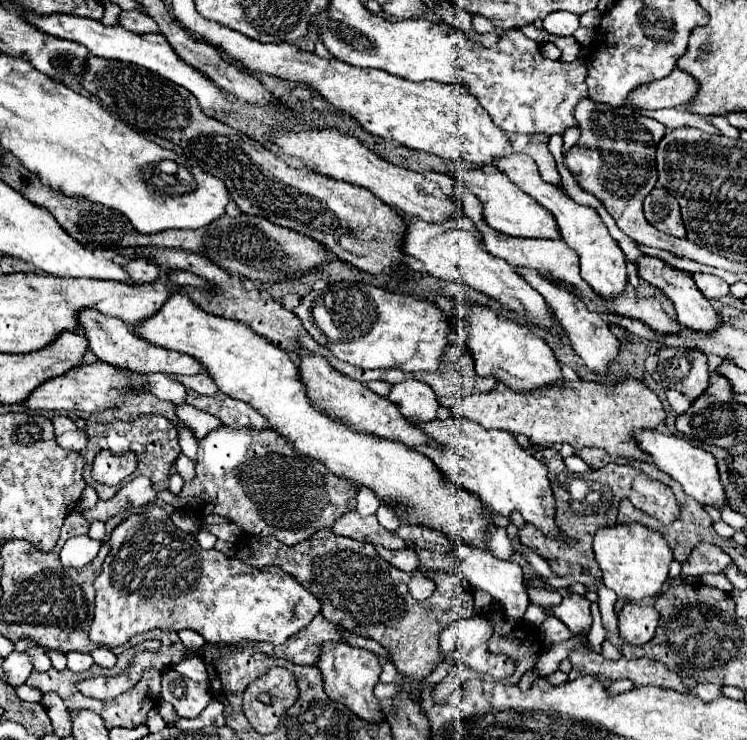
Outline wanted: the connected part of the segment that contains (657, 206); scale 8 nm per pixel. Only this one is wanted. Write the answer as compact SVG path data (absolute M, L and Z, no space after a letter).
M652 189L644 199L644 215L652 227L672 237L686 237L678 201L666 189Z

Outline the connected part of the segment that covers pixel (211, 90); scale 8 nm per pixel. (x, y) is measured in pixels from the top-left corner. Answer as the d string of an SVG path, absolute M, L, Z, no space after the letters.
M26 13L24 19L30 21L30 23L34 23L34 27L40 29L42 33L50 33L50 35L60 37L60 39L82 43L96 57L116 59L116 61L124 61L124 63L134 63L134 65L140 65L140 67L146 67L150 71L158 73L160 77L166 77L168 81L174 81L176 85L188 89L198 99L198 103L200 103L200 107L204 111L206 109L226 111L226 113L232 111L228 99L224 97L224 91L218 85L214 85L206 75L202 75L200 71L196 71L188 63L184 63L174 53L174 49L166 41L166 37L162 37L160 33L156 33L156 35L138 35L138 33L126 31L120 25L106 27L100 21L94 21L94 19L88 19L88 17L76 17L76 15L64 15L64 13L50 13L48 17L34 17L34 13Z

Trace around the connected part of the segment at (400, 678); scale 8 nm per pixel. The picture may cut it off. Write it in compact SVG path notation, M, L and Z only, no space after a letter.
M390 661L384 663L382 675L380 675L380 683L406 683L406 681L410 681L410 679L404 677L402 673L398 673L396 667L394 667Z

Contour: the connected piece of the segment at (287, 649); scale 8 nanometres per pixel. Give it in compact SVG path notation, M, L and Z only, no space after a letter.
M322 615L314 617L314 621L294 637L290 637L280 647L264 649L272 657L284 657L292 663L314 665L320 659L320 649L324 643L346 643L342 637L342 627L326 621Z

